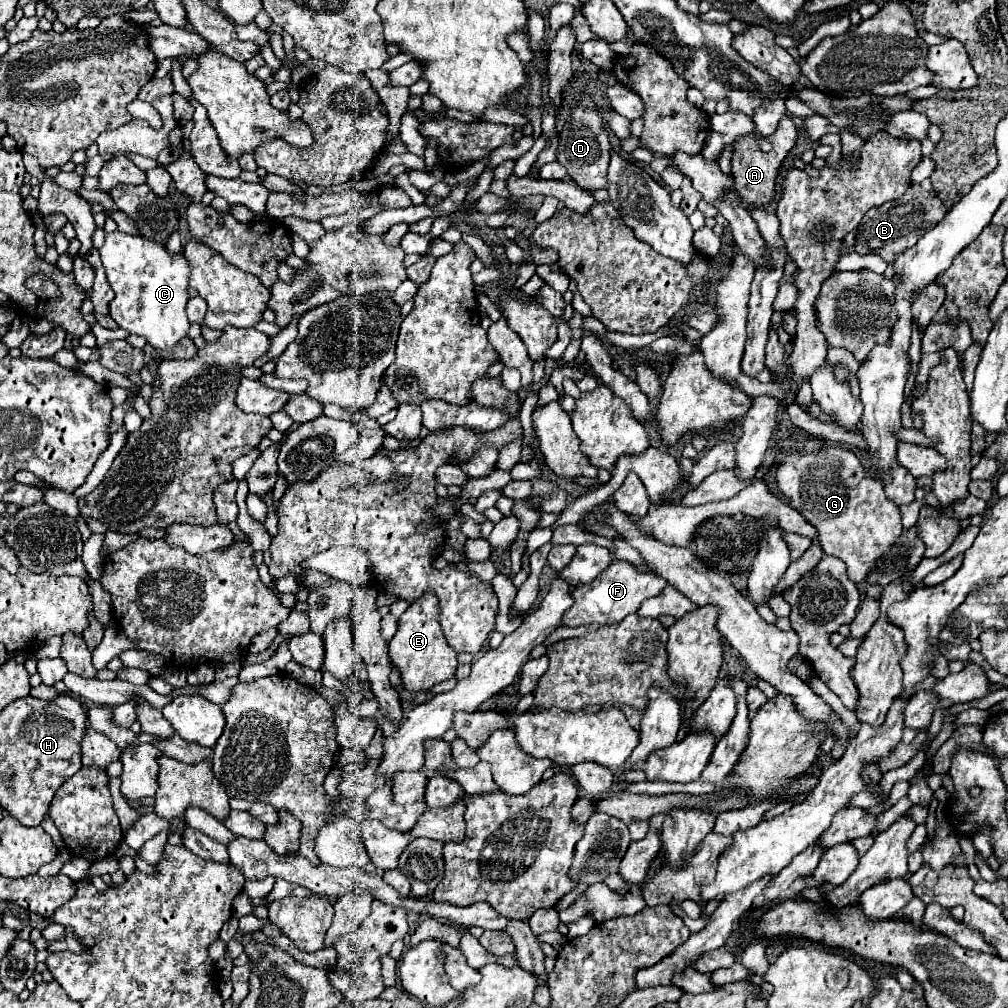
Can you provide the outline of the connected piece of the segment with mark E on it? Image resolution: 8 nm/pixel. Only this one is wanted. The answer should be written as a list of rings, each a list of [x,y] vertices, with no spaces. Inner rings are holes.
[[[424,593],[414,605],[410,605],[398,619],[398,631],[388,643],[388,655],[392,665],[400,671],[402,685],[408,691],[428,691],[436,683],[454,677],[458,661],[454,649],[448,647],[446,637],[438,623],[438,599],[434,593]]]

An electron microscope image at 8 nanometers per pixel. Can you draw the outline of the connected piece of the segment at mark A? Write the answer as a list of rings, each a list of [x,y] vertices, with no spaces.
[[[786,115],[780,121],[778,129],[770,135],[770,141],[772,141],[774,147],[768,153],[758,149],[752,135],[742,135],[736,141],[734,159],[732,159],[732,175],[734,175],[734,191],[738,193],[738,197],[744,205],[748,205],[748,207],[768,207],[774,201],[774,197],[776,197],[776,177],[778,177],[778,171],[780,171],[784,159],[788,157],[790,149],[796,143],[796,133],[798,133],[796,125]]]

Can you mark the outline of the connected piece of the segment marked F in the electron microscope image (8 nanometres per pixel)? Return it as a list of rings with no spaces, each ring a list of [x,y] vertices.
[[[614,561],[610,569],[606,569],[598,579],[587,585],[578,586],[578,589],[572,593],[574,605],[564,613],[564,625],[566,627],[580,627],[588,623],[600,623],[608,625],[610,621],[620,621],[630,613],[636,613],[640,603],[648,597],[658,595],[666,587],[666,579],[636,569],[628,561]]]

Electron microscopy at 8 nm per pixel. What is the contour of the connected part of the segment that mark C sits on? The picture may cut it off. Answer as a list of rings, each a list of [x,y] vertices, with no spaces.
[[[116,229],[112,233],[106,233],[104,245],[100,247],[100,259],[106,271],[106,279],[112,285],[112,291],[116,293],[114,301],[110,303],[110,317],[118,323],[118,327],[146,337],[146,341],[152,347],[162,349],[162,351],[172,351],[180,343],[180,339],[188,337],[190,321],[184,313],[184,307],[188,301],[186,287],[188,287],[188,277],[190,277],[190,263],[184,257],[184,253],[170,253],[158,241],[138,237],[138,235],[128,235]]]

